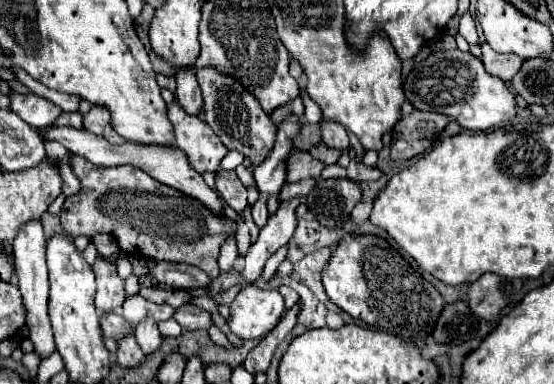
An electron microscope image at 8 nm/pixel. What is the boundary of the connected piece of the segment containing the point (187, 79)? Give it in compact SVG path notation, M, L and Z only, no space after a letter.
M194 70L190 72L176 72L176 98L188 114L200 114L202 108L202 92L196 82Z

